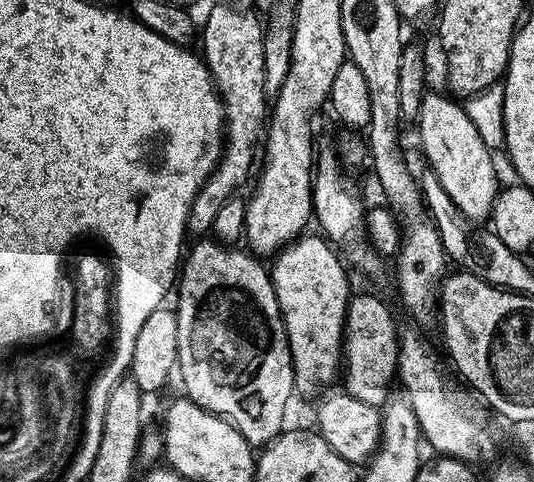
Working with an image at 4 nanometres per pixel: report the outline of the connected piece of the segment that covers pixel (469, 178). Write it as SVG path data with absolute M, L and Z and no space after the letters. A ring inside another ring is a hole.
M431 90L419 103L419 144L427 155L426 163L441 178L445 194L470 220L483 222L491 215L491 207L501 187L501 181L495 177L495 164L491 161L493 152L485 146L481 134L470 121L462 103L454 104L450 95L442 96L439 90Z

